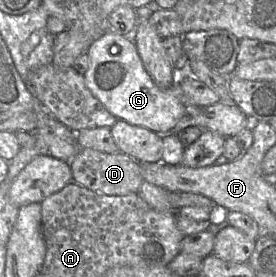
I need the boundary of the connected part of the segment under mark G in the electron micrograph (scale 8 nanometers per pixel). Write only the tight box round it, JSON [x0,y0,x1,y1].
[84,29,187,135]

